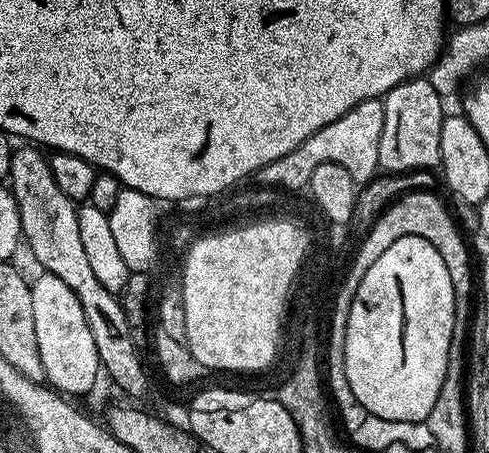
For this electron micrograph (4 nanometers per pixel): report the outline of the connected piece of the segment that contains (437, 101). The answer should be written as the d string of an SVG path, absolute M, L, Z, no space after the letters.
M430 79L406 80L382 97L385 126L381 130L379 166L387 174L406 174L440 167L441 126L445 119L444 97L433 90Z

